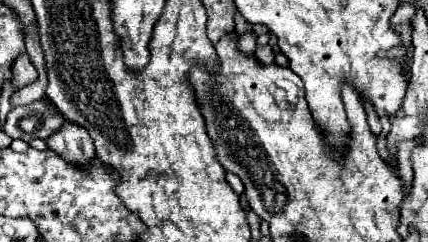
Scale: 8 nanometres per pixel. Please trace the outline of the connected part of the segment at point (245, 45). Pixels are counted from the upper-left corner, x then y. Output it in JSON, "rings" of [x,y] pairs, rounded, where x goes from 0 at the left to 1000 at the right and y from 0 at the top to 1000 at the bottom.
{"rings":[[[558,140],[554,149],[554,198],[558,215],[572,215],[572,223],[596,223],[596,149],[591,140]]]}

